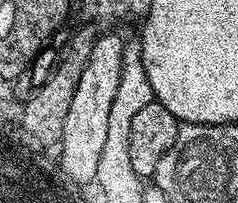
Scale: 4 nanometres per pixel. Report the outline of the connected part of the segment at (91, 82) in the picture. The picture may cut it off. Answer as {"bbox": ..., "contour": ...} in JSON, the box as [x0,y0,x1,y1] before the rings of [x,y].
{"bbox":[61,34,125,185],"contour":[[[98,34],[91,49],[91,57],[87,57],[87,65],[83,69],[83,77],[79,77],[79,86],[75,89],[75,97],[71,97],[71,110],[67,113],[67,121],[61,134],[61,161],[70,184],[84,185],[93,181],[99,169],[99,157],[103,153],[103,144],[107,138],[107,113],[111,113],[111,101],[115,101],[115,92],[119,89],[119,73],[123,69],[123,53],[125,43],[117,35]]]}

